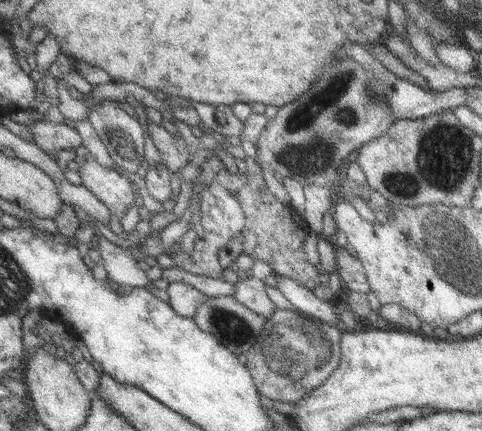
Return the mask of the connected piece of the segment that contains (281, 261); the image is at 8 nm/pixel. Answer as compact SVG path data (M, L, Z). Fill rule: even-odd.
M213 154L210 158L206 158L206 162L200 166L201 170L198 170L198 177L192 183L192 190L196 194L202 188L208 186L209 183L216 182L216 184L220 184L236 198L236 202L240 204L242 214L244 214L246 226L242 228L238 235L232 237L226 245L218 249L217 260L220 260L220 266L228 264L230 260L234 260L239 254L254 256L254 252L252 252L252 234L256 234L256 250L258 250L256 259L266 260L266 263L270 262L272 264L270 254L274 254L274 260L278 262L278 266L290 266L290 268L271 268L273 273L278 274L278 276L284 276L284 278L290 278L290 280L300 283L300 286L312 291L315 286L320 284L318 280L320 271L306 260L303 251L304 239L310 233L309 226L306 222L302 222L300 218L294 220L290 207L278 202L274 194L268 192L268 188L264 184L264 178L261 176L261 170L254 158L246 157L244 162L246 164L246 172L244 174L239 172L230 174L230 172L225 170L222 162Z

